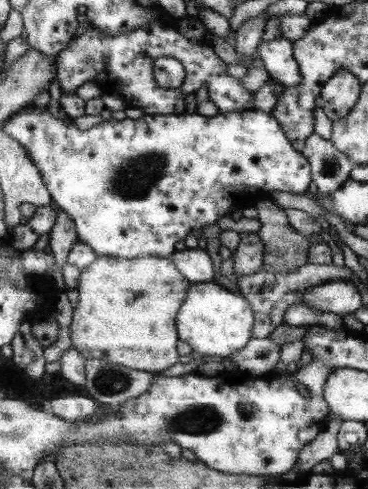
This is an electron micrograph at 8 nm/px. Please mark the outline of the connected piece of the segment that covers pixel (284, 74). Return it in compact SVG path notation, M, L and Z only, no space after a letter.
M283 36L260 42L257 46L256 55L261 58L267 74L285 87L298 86L303 79L299 63L293 56L293 49L292 41Z

